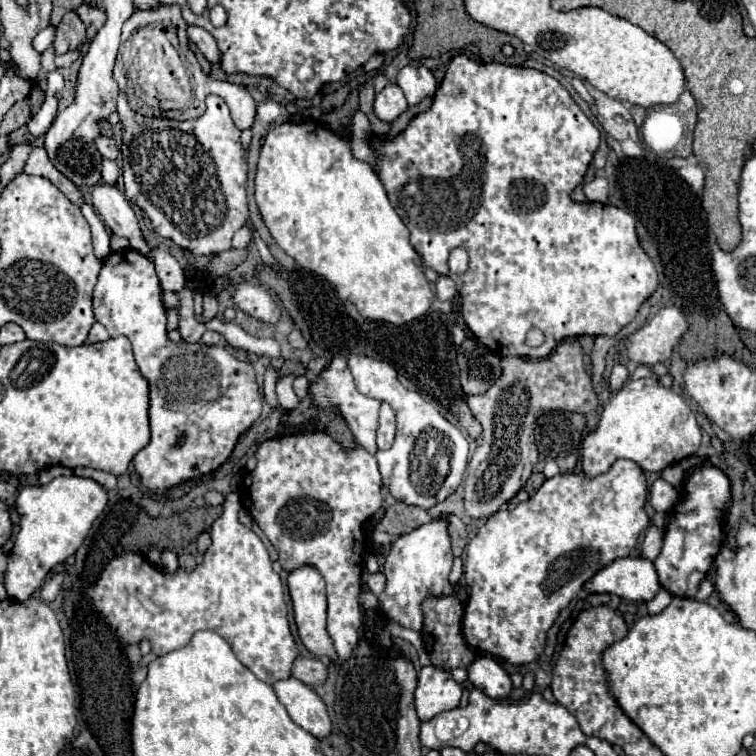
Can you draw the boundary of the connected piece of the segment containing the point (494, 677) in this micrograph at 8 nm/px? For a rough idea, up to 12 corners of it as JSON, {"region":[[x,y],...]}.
{"region":[[492,657],[476,659],[468,679],[492,699],[508,699],[510,673]]}

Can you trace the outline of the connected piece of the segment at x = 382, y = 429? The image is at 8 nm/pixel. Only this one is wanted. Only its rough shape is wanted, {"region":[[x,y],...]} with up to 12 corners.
{"region":[[387,403],[379,410],[378,448],[394,442],[395,414]]}

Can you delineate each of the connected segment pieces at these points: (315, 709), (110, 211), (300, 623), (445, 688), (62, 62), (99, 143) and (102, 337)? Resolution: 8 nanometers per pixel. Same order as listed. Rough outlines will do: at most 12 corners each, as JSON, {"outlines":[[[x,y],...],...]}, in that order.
{"outlines":[[[288,677],[274,683],[278,701],[314,737],[330,735],[330,717],[312,687]],[[98,183],[92,205],[114,235],[148,255],[132,205],[114,185]],[[314,567],[288,575],[304,647],[332,655],[326,631],[326,581]],[[422,667],[414,699],[420,721],[456,709],[462,685]],[[80,49],[56,57],[56,67],[70,67],[84,55]],[[98,135],[96,149],[106,159],[118,157],[118,147],[110,137]],[[94,323],[90,329],[86,343],[108,341],[106,327],[100,323]]]}

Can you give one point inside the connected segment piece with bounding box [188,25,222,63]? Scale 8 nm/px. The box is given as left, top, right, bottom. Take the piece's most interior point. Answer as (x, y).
(206, 43)

